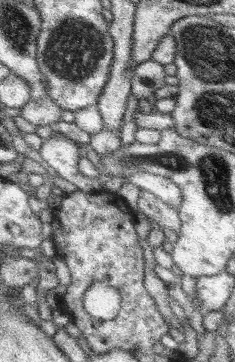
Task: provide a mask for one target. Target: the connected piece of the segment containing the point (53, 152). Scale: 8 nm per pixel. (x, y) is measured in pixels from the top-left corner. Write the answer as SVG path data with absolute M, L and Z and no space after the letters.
M55 132L53 136L42 139L39 152L41 158L49 164L49 168L55 170L59 178L74 184L82 192L101 191L101 180L87 178L79 172L79 147L75 145L75 141Z

